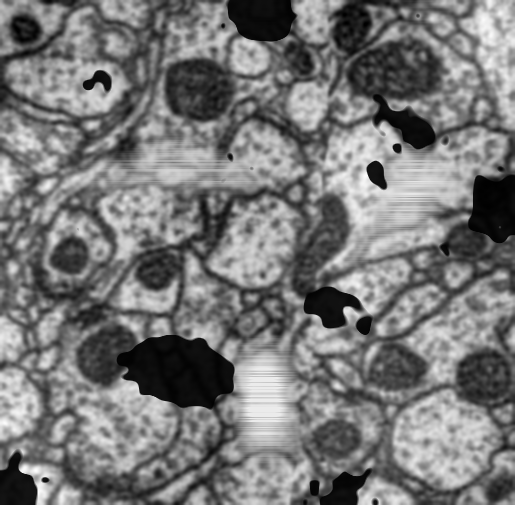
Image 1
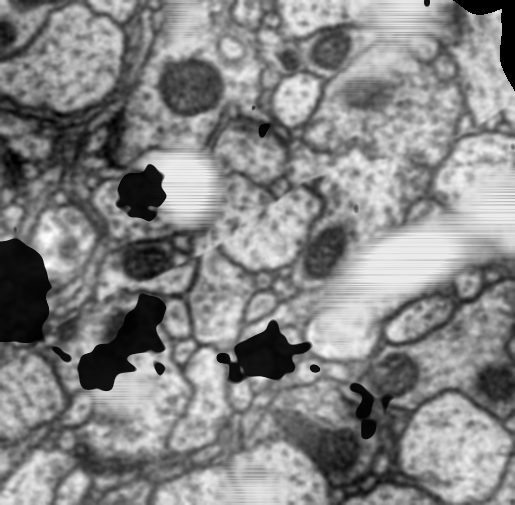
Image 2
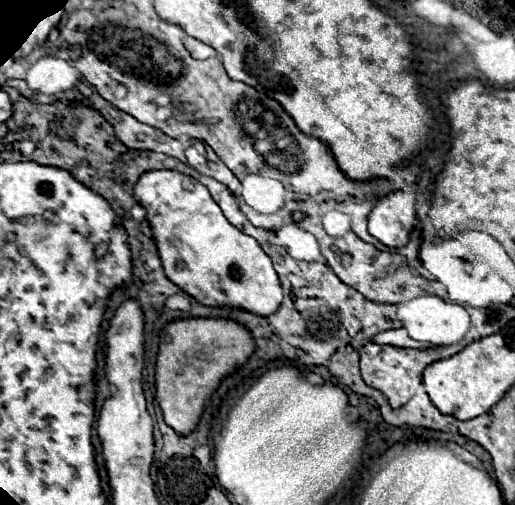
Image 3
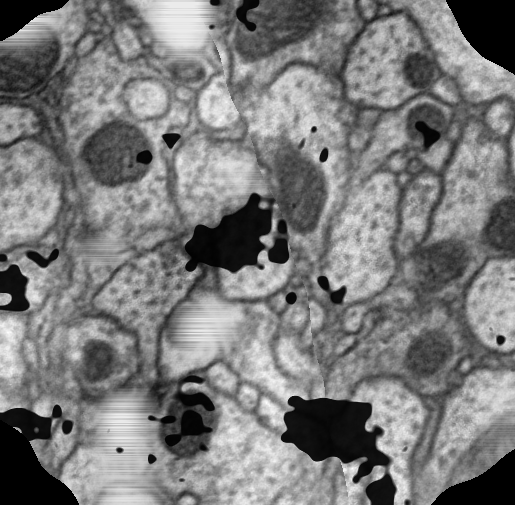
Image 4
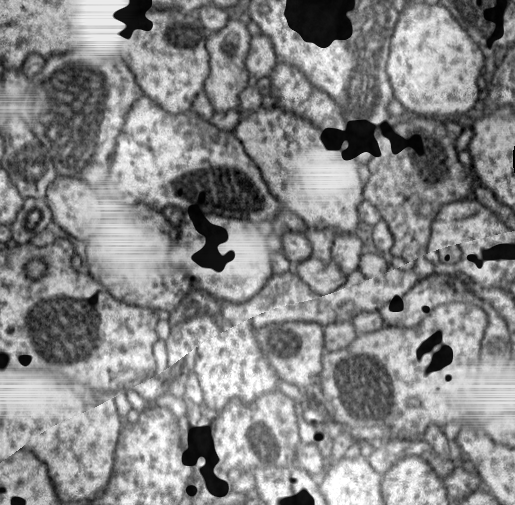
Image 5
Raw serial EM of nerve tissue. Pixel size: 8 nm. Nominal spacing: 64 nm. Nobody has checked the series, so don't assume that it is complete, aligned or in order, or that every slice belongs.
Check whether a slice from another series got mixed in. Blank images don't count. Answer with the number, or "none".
3

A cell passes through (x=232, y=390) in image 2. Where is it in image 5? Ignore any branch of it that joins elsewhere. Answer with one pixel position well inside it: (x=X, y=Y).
(x=373, y=264)

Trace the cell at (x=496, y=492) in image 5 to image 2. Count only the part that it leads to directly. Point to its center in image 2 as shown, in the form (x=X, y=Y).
(x=27, y=495)

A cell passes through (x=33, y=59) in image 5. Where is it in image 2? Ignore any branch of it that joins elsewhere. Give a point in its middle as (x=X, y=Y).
(x=444, y=68)

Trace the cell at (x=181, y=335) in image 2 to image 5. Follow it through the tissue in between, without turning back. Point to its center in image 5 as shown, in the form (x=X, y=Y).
(x=338, y=336)

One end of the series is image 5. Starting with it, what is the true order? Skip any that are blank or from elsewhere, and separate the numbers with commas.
5, 4, 1, 2

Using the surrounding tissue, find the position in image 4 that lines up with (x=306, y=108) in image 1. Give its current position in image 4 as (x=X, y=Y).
(x=221, y=110)

